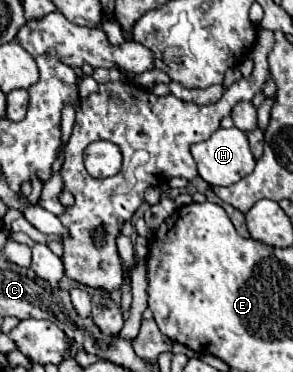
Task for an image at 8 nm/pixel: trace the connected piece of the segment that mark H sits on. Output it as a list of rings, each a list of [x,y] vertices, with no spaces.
[[[236,126],[218,128],[208,140],[192,144],[190,152],[192,152],[194,160],[196,160],[200,178],[206,180],[210,186],[216,186],[216,184],[218,186],[230,186],[230,184],[242,180],[244,176],[248,176],[254,170],[254,164],[256,164],[252,152],[250,152],[246,134],[242,130],[238,130]]]

